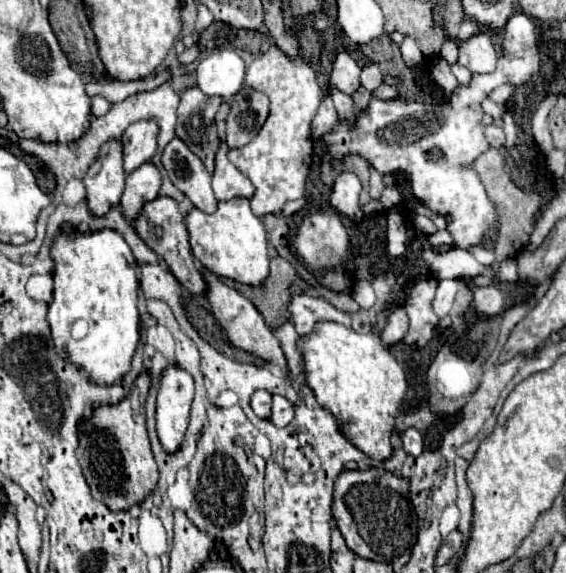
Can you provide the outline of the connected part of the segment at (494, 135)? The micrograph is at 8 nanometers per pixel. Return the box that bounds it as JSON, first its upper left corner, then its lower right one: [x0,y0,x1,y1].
[486,125,504,149]

